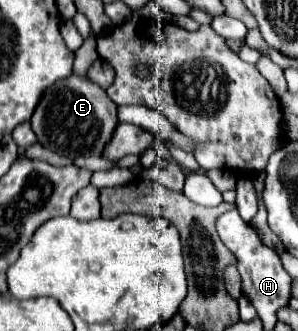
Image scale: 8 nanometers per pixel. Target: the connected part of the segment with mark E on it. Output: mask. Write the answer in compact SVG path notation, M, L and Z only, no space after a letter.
M71 75L69 79L57 81L53 87L49 87L49 91L45 91L31 117L31 125L39 143L59 155L71 159L79 155L103 155L115 127L119 125L117 105L87 77Z

